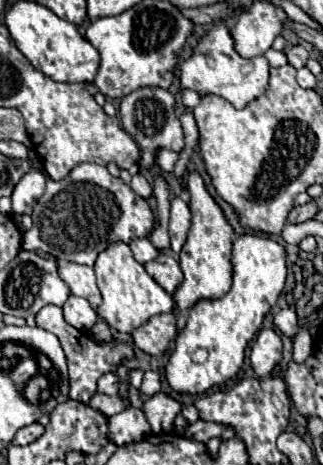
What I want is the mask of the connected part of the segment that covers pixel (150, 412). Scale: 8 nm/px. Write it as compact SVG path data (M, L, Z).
M159 391L143 403L143 413L153 433L169 433L173 429L175 417L181 413L181 405L175 399L167 397L163 391Z

